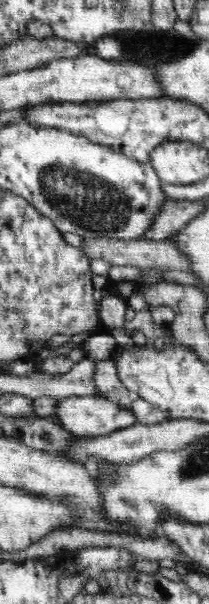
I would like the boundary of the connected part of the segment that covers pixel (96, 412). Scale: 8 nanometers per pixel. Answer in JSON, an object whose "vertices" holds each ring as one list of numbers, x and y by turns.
{"vertices":[[70,396,58,399,54,416,64,429,82,438,95,438,120,428,139,423,131,407,121,407,117,402,91,396]]}

